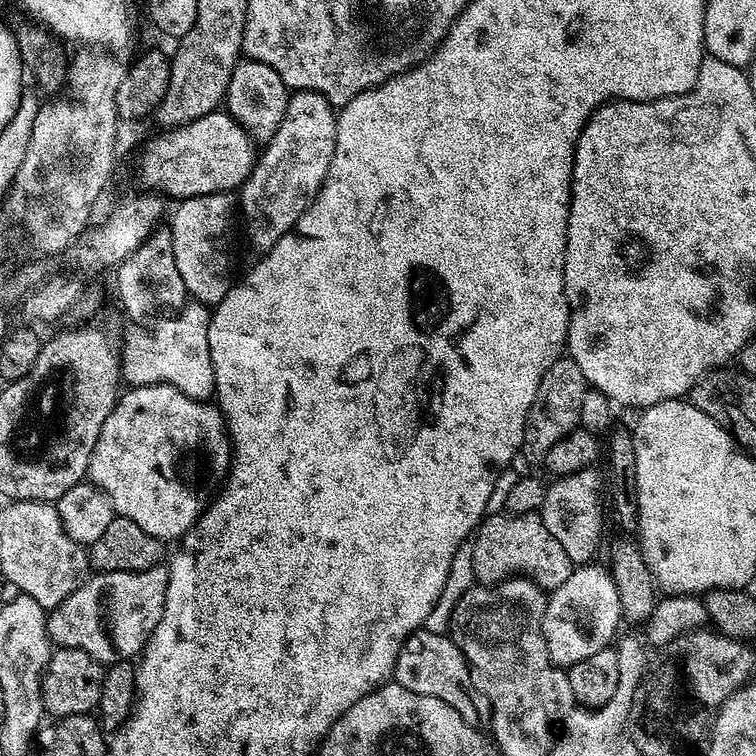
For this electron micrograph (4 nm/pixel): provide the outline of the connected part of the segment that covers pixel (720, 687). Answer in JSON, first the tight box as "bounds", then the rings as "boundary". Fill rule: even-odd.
{"bounds":[666,630,750,710],"boundary":[[[697,630],[675,636],[668,643],[666,655],[672,660],[680,660],[693,698],[702,707],[716,710],[728,699],[733,690],[741,687],[749,679],[750,673],[746,669],[736,668],[739,666],[740,660],[747,658],[748,648],[747,643],[732,640],[729,636],[721,636],[715,630]]]}

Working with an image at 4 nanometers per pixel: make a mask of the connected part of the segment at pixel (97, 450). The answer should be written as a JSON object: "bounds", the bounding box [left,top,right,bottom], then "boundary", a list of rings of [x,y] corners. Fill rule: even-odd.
{"bounds":[87,384,232,542],"boundary":[[[144,384],[127,391],[110,410],[110,418],[102,422],[102,434],[98,434],[90,454],[87,479],[108,495],[119,515],[138,522],[146,534],[165,542],[179,541],[206,507],[204,488],[209,494],[215,493],[230,471],[232,445],[223,415],[215,403],[190,398],[169,384]]]}

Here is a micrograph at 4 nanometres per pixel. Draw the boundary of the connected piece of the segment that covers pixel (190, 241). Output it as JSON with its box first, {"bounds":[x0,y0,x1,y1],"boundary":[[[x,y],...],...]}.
{"bounds":[170,192,234,306],"boundary":[[[215,192],[205,196],[191,196],[175,206],[170,227],[174,242],[174,258],[178,262],[178,274],[184,283],[185,293],[195,303],[215,306],[226,298],[230,287],[228,280],[228,240],[224,235],[232,224],[234,200],[227,192]]]}

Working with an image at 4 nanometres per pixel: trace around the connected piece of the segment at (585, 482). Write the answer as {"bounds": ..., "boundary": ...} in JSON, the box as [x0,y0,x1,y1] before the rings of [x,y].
{"bounds":[539,471,606,566],"boundary":[[[587,471],[575,472],[572,476],[565,476],[552,484],[549,483],[547,485],[548,497],[542,502],[539,511],[546,530],[550,530],[554,538],[558,538],[562,550],[566,550],[566,558],[570,558],[576,566],[587,565],[595,557],[592,555],[600,548],[600,531],[604,528],[604,512],[606,516],[605,505],[604,508],[600,505],[600,484],[596,480],[588,480],[588,475]]]}

